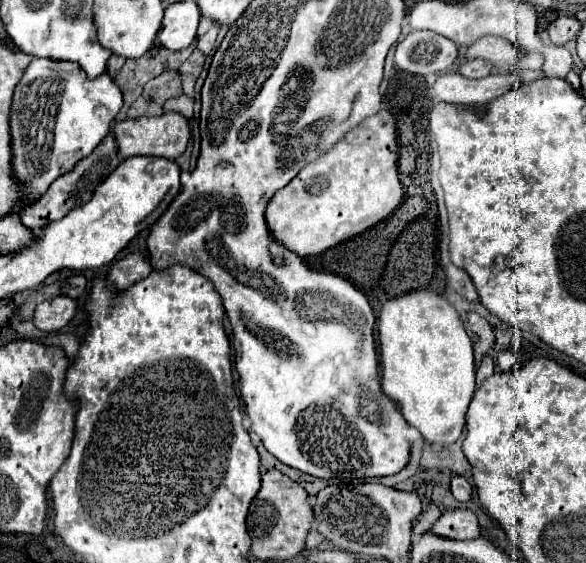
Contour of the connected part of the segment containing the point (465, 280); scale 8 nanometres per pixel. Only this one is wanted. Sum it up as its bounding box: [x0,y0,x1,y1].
[445,265,479,301]

